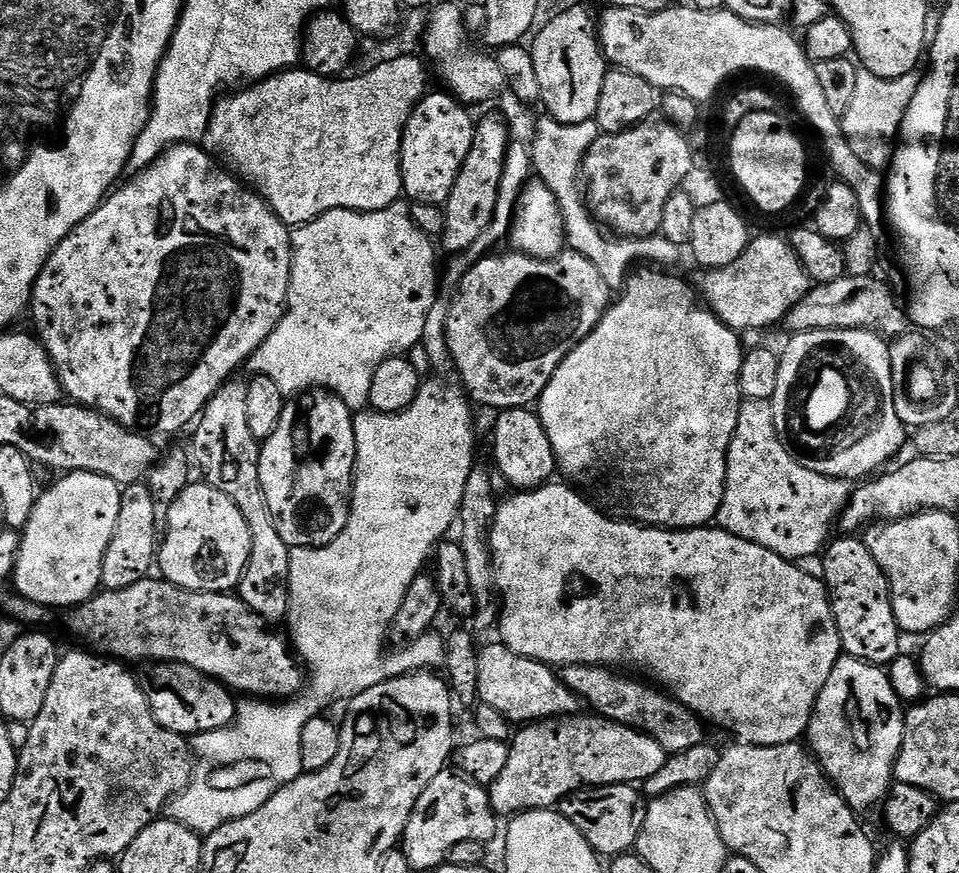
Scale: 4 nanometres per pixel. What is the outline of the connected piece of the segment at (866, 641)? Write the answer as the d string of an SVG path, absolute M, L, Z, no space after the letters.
M833 539L822 553L824 587L828 589L828 599L832 602L834 622L840 635L840 647L847 655L853 656L855 660L865 660L866 663L877 666L891 666L902 654L902 648L900 648L902 633L894 618L892 591L888 585L886 574L878 566L878 562L874 562L874 554L870 554L870 550L864 545L863 539L840 539L844 540Z

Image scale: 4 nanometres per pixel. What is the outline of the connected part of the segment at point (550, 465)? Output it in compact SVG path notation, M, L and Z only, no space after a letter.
M526 407L526 408L505 408L503 411L499 413L500 416L496 420L496 429L493 430L492 432L492 442L494 444L494 452L496 454L496 468L495 471L499 473L498 471L501 472L502 475L505 476L506 479L509 480L510 483L513 484L513 489L516 490L531 490L534 488L543 488L545 484L549 483L553 479L552 475L557 475L558 472L558 465L556 463L556 455L554 454L554 450L550 446L550 438L546 434L546 430L542 426L542 422L540 421L539 415L531 407Z

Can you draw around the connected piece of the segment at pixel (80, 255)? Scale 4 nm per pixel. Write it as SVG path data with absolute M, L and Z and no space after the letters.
M199 143L172 145L168 151L161 152L150 167L139 169L133 176L136 177L129 184L121 183L52 251L32 291L30 317L36 323L35 335L59 369L63 391L67 395L69 392L75 403L95 408L127 428L145 434L157 432L160 436L172 436L199 417L212 395L233 379L240 367L243 369L247 365L283 318L292 273L292 232L259 192L237 179Z

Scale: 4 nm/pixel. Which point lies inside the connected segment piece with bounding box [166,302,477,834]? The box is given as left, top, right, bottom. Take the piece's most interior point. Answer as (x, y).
(411, 466)

